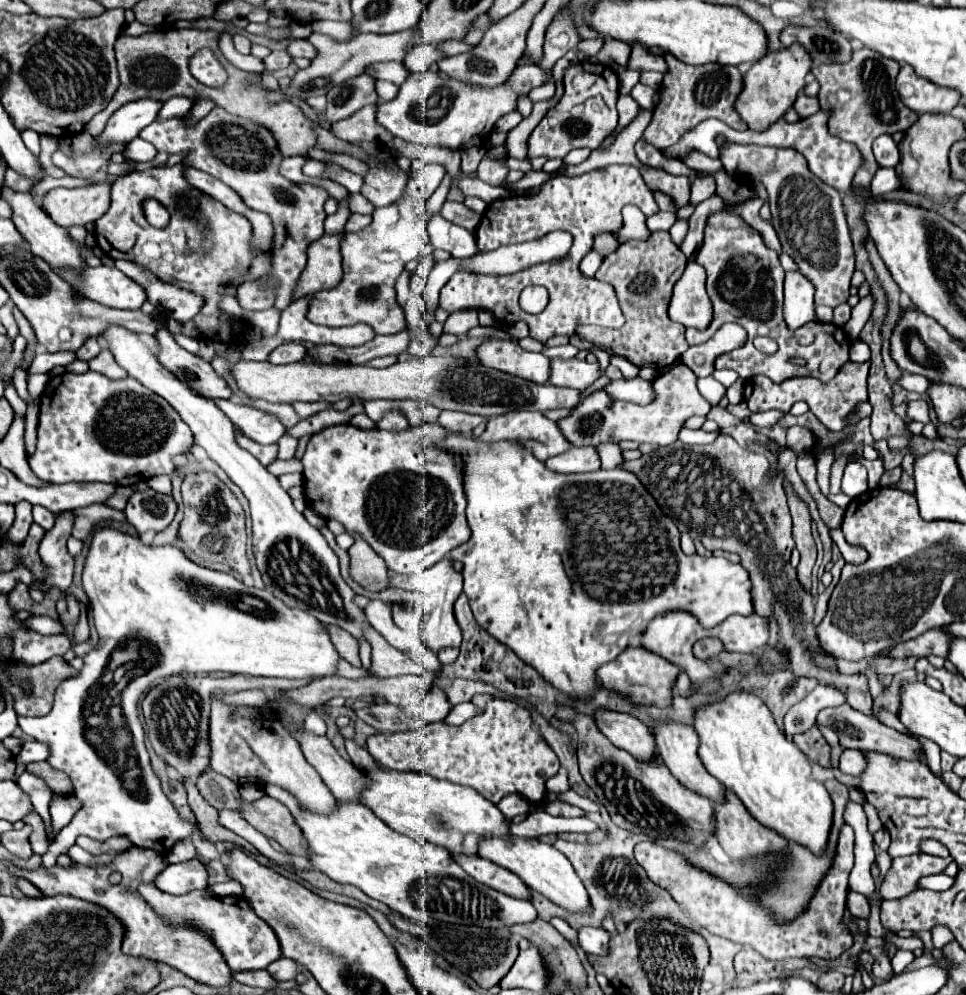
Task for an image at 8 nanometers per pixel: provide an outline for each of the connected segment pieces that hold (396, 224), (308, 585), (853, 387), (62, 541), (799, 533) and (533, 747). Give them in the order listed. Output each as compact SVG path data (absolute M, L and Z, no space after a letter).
M424 164L412 172L406 184L406 196L390 206L376 208L372 224L356 234L346 234L342 240L344 278L332 290L322 290L312 296L308 320L322 326L350 326L366 322L378 334L396 334L406 328L404 310L396 302L394 282L402 274L406 262L418 260L422 238L426 238L424 204L446 176L442 164Z
M110 324L106 330L102 330L100 338L106 340L108 350L114 354L114 360L132 378L140 380L146 388L168 400L172 408L178 410L182 420L190 426L196 444L208 452L208 456L248 498L252 512L252 546L266 590L270 590L274 596L280 596L288 606L302 608L308 614L316 616L322 624L338 624L354 638L364 640L364 630L370 628L370 622L366 618L366 612L354 602L356 592L340 576L338 556L328 546L322 532L294 508L292 498L280 486L278 478L272 476L250 452L244 452L236 444L234 424L228 420L228 416L220 412L220 408L210 398L192 392L188 384L172 376L172 372L168 372L152 356L152 352L136 332L118 324Z
M870 362L848 364L848 370L840 370L838 376L826 384L820 382L818 378L788 378L788 380L776 384L772 380L768 380L766 376L754 376L744 384L744 400L750 408L750 412L766 412L772 408L788 412L794 402L804 400L826 428L830 428L832 432L842 432L846 426L844 418L854 408L854 404L864 402L868 398L868 394L866 394L868 368L870 368Z
M70 510L58 512L56 524L52 530L46 532L44 540L40 542L40 558L48 568L48 576L42 580L42 592L50 586L58 586L60 590L68 590L72 584L74 574L74 558L66 550L66 542L70 538L74 524L74 516Z
M784 484L786 494L788 494L788 506L790 506L790 514L792 514L792 536L796 540L796 548L800 552L800 564L796 568L798 572L798 582L802 584L802 588L810 594L812 592L812 584L810 584L810 572L812 566L816 562L816 546L814 546L814 538L810 532L810 514L804 502L800 502L800 498L794 494L794 490L790 488L790 484Z
M486 694L474 696L472 704L482 706L482 714L476 714L460 726L434 722L420 730L372 734L366 740L366 750L382 768L402 772L416 770L432 778L472 786L494 804L498 804L506 794L522 794L530 802L540 804L544 796L544 782L556 774L560 764L556 754L534 730L530 712L512 700Z

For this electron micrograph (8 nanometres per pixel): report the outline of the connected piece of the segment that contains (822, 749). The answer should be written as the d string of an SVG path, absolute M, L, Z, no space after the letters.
M816 726L810 728L806 734L794 736L794 744L796 744L812 762L818 762L820 766L830 768L830 746L828 746L828 742L824 740L822 732L820 732Z

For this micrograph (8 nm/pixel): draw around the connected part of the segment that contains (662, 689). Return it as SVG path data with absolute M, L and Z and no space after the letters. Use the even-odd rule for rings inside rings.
M628 646L616 660L600 666L596 674L604 688L620 694L624 700L628 700L632 704L668 708L668 706L672 706L672 690L674 690L676 678L682 672L684 670L680 670L678 666L670 664L668 660L664 660L640 646Z

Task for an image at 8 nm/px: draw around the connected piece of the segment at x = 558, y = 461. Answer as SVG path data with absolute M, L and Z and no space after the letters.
M584 446L584 448L570 448L564 454L552 456L544 464L552 472L578 474L578 472L594 472L594 470L598 470L600 468L600 458L596 456L594 446Z

